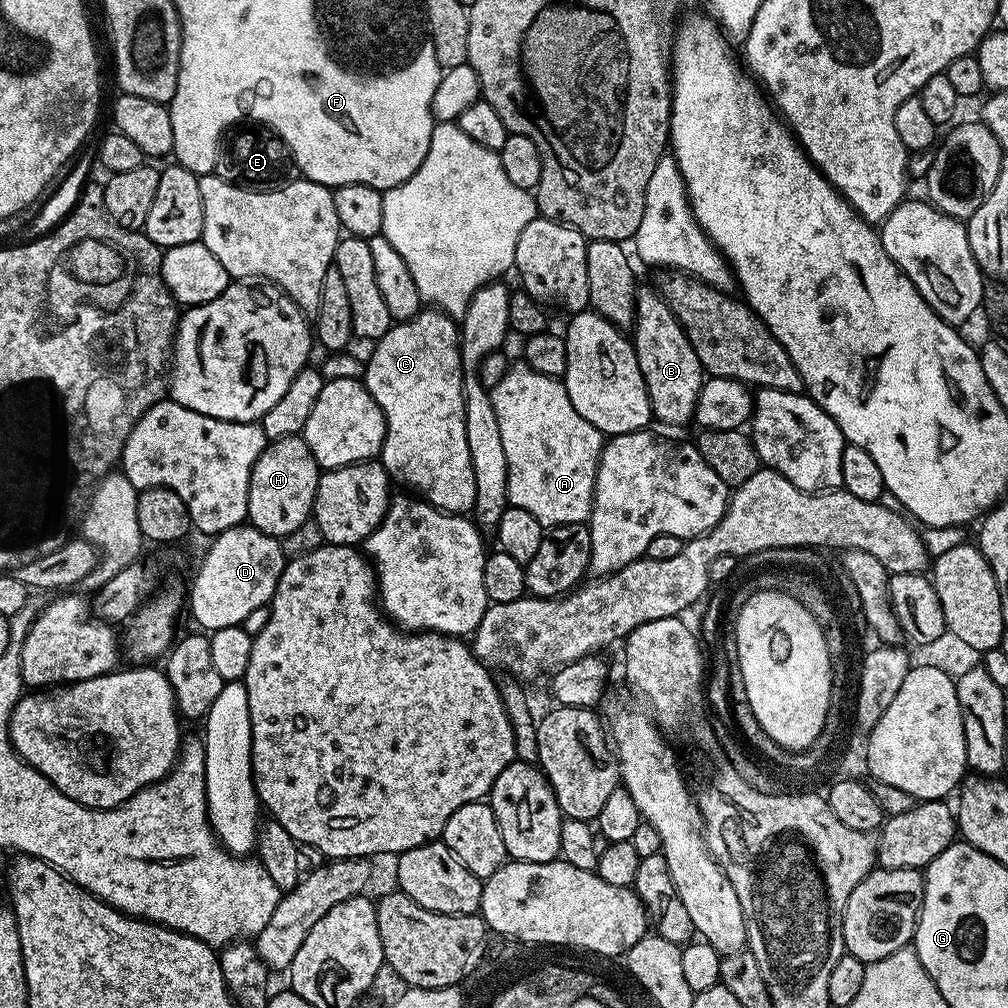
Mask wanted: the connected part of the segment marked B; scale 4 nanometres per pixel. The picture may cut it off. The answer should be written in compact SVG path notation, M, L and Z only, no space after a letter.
M637 287L636 323L634 325L634 347L642 378L650 398L653 417L664 424L684 424L696 414L696 399L702 390L706 373L698 362L698 354L684 333L678 318L670 310L667 300L659 291Z

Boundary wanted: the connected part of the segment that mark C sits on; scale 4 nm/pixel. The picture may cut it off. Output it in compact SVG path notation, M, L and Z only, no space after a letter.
M422 310L414 318L393 323L392 328L383 338L375 341L372 357L367 357L364 365L364 375L362 382L368 387L368 393L378 402L378 406L384 415L386 422L386 434L384 444L380 448L378 457L379 463L384 465L389 477L405 480L409 484L411 491L422 494L423 499L442 512L453 514L471 513L474 506L474 466L470 462L470 446L466 446L466 422L464 421L464 367L460 361L460 330L457 321L439 310Z

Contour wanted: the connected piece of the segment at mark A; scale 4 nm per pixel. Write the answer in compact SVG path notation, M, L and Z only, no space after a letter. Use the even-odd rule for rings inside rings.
M513 363L506 370L506 375L503 376L502 382L498 382L498 386L491 388L490 395L494 402L494 414L498 414L498 430L502 430L502 446L506 449L509 505L514 508L527 510L529 514L534 514L534 518L538 518L538 522L545 530L557 528L558 526L566 526L567 524L585 523L592 514L596 471L600 465L600 451L604 448L604 441L606 439L604 433L599 432L594 426L590 426L590 422L586 422L582 418L582 414L578 414L578 410L574 410L574 402L570 402L570 394L566 394L566 386L564 385L563 379L555 376L547 376L546 374L538 374L538 370L534 370L526 363Z

